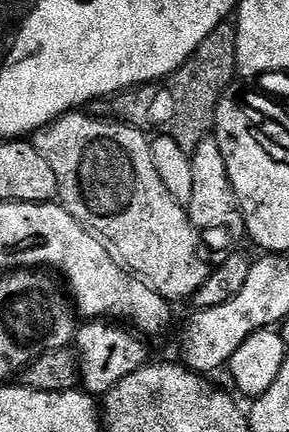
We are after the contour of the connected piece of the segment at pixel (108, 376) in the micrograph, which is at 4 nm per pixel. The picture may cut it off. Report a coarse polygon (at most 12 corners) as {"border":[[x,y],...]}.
{"border":[[111,320],[75,331],[79,381],[106,396],[148,365],[146,341]]}

